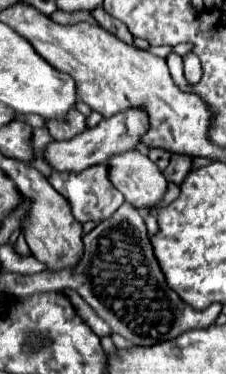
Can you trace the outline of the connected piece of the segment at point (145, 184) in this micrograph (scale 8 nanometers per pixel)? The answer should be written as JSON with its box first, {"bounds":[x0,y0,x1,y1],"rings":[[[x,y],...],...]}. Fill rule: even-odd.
{"bounds":[108,149,166,207],"rings":[[[132,149],[108,161],[112,185],[134,207],[156,205],[166,193],[166,179],[144,151]]]}

